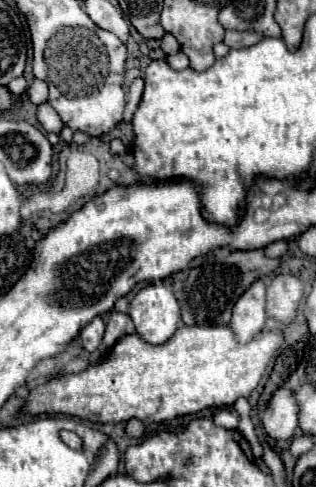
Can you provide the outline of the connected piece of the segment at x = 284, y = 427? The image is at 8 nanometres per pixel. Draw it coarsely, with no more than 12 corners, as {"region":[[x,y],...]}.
{"region":[[278,388],[262,416],[272,440],[298,428],[294,396]]}

